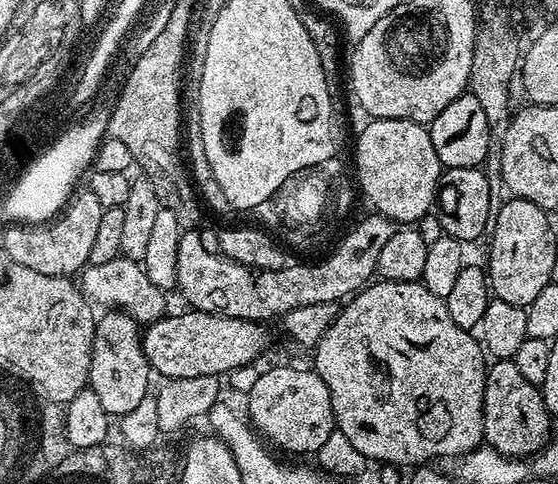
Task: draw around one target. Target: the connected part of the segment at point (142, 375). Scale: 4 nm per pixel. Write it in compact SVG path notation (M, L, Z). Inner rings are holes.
M108 310L103 315L96 320L88 386L111 417L122 417L135 410L150 390L151 370L142 349L142 334L137 322L120 310Z

